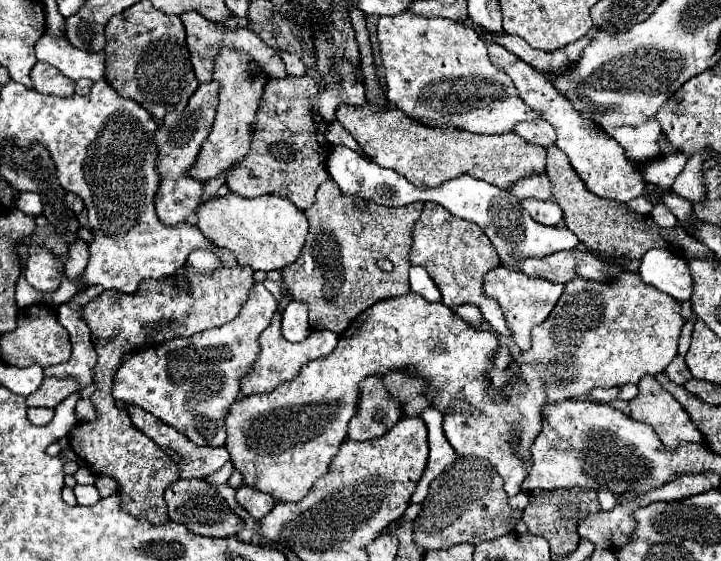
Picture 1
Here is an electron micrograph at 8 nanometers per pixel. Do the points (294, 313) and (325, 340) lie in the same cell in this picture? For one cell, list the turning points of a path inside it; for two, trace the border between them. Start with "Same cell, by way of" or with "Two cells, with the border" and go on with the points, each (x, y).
Two cells, with the border (280, 315), (281, 334), (286, 341), (301, 343), (313, 330)

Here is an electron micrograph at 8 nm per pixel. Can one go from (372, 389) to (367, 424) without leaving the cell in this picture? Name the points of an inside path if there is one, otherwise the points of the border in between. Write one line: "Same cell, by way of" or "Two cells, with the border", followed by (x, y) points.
Same cell, by way of (370, 406)

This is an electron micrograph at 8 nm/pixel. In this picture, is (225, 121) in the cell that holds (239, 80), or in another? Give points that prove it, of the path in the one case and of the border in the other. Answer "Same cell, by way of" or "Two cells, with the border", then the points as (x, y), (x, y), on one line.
Same cell, by way of (234, 115)

